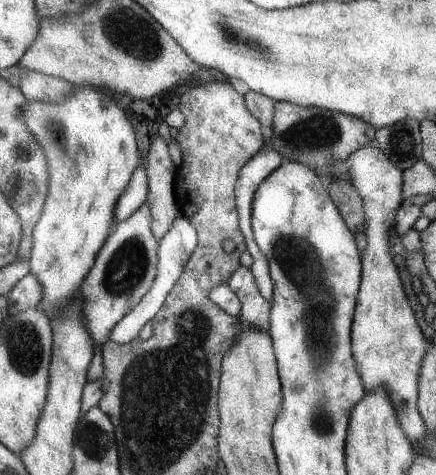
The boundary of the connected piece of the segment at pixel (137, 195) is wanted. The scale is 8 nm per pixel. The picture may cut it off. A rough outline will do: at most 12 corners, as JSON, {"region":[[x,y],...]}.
{"region":[[141,160],[116,200],[113,224],[130,218],[148,197]]}

